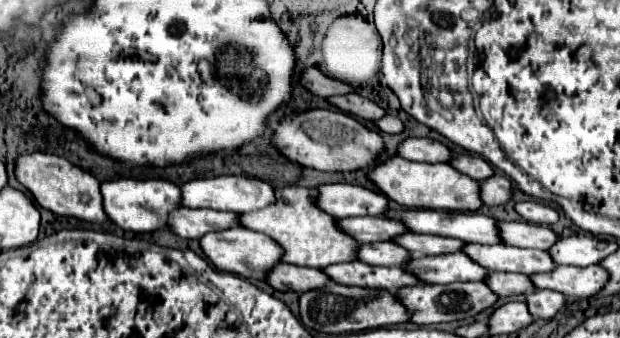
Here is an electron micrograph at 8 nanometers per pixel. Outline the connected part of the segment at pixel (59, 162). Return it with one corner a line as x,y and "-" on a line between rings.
48,153
22,155
16,161
16,177
34,195
36,203
40,203
44,209
48,209
56,215
76,217
76,219
90,221
90,223
110,221
106,211
102,209
100,181
94,175
90,175
88,171
82,171
80,167
72,165
64,157
48,155

